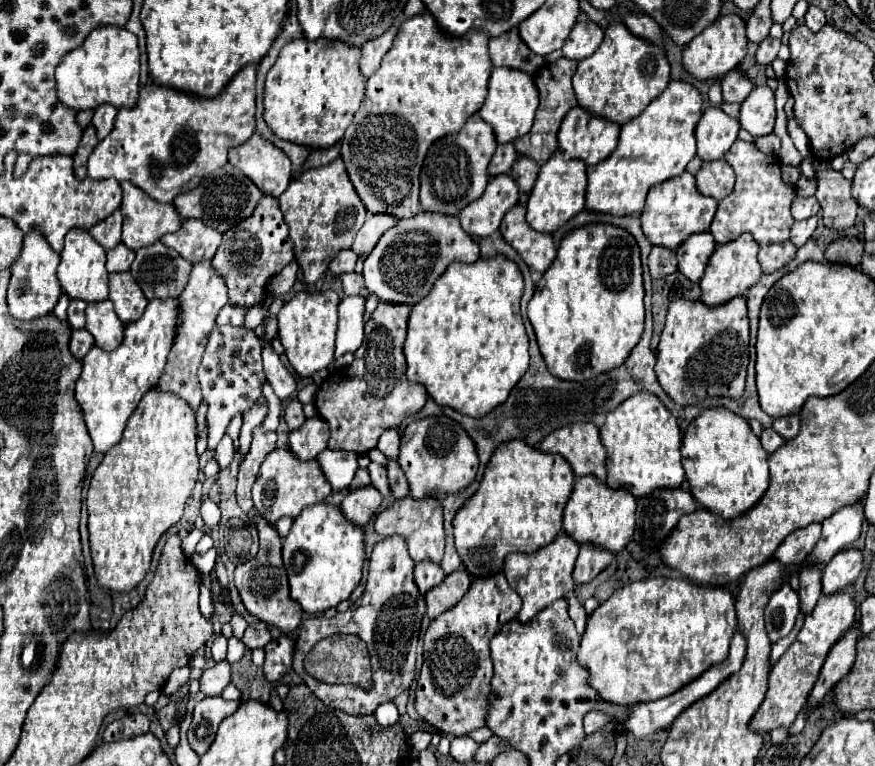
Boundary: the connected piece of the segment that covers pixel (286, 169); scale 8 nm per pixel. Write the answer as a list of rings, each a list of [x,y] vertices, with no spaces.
[[[257,132],[241,146],[229,150],[229,164],[239,168],[253,184],[269,196],[279,198],[293,178],[291,160],[279,148],[273,148],[267,140],[261,140]]]

